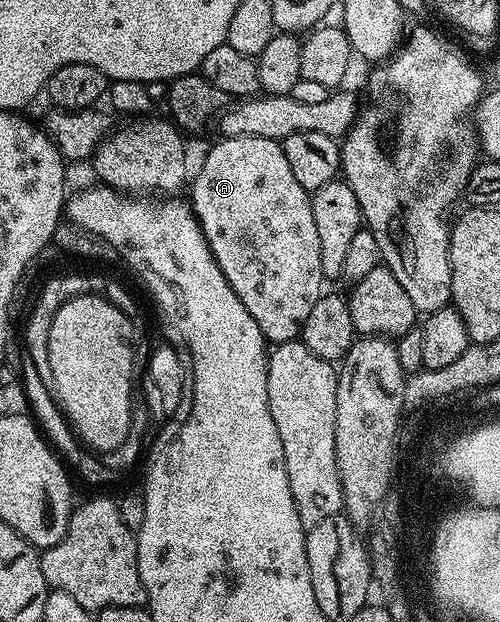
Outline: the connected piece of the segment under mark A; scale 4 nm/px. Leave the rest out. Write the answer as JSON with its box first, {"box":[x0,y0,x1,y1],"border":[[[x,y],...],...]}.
{"box":[189,137,325,344],"border":[[[220,137],[218,139],[219,143],[208,152],[203,158],[203,163],[199,166],[199,171],[194,171],[193,177],[189,182],[189,190],[191,186],[191,198],[189,197],[189,205],[191,211],[195,214],[195,219],[199,222],[199,227],[201,232],[205,236],[205,240],[209,244],[209,248],[213,252],[213,256],[217,260],[217,264],[221,268],[221,272],[225,276],[225,280],[229,280],[229,284],[233,288],[233,292],[237,292],[237,300],[241,300],[241,304],[245,304],[245,309],[249,312],[249,316],[253,316],[253,320],[257,320],[257,328],[261,328],[264,338],[267,339],[268,343],[275,344],[280,340],[285,342],[296,341],[302,335],[303,325],[305,324],[306,318],[309,316],[309,312],[313,309],[313,304],[317,304],[320,294],[324,293],[325,290],[325,279],[323,276],[323,269],[321,268],[321,240],[317,237],[317,224],[313,220],[313,208],[311,207],[311,194],[305,188],[301,188],[301,183],[293,176],[293,172],[289,169],[289,160],[285,160],[285,152],[283,151],[282,145],[279,142],[274,142],[273,140],[265,140],[264,138],[225,138]]]}

